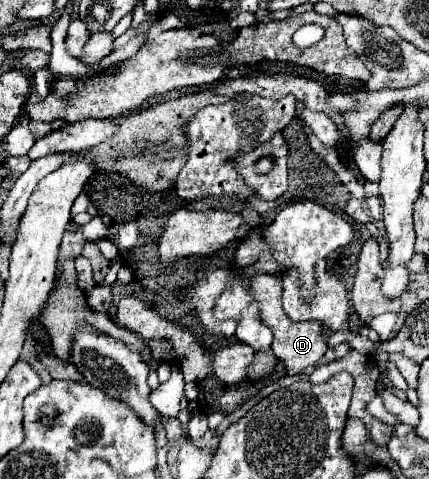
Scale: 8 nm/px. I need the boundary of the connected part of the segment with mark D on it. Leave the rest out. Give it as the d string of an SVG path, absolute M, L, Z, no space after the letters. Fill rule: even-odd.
M259 274L259 278L247 280L247 288L251 290L251 296L259 304L259 318L265 326L273 330L273 354L285 364L287 374L301 374L305 368L315 366L327 352L327 342L323 338L323 324L321 322L293 322L283 306L281 306L281 274Z

